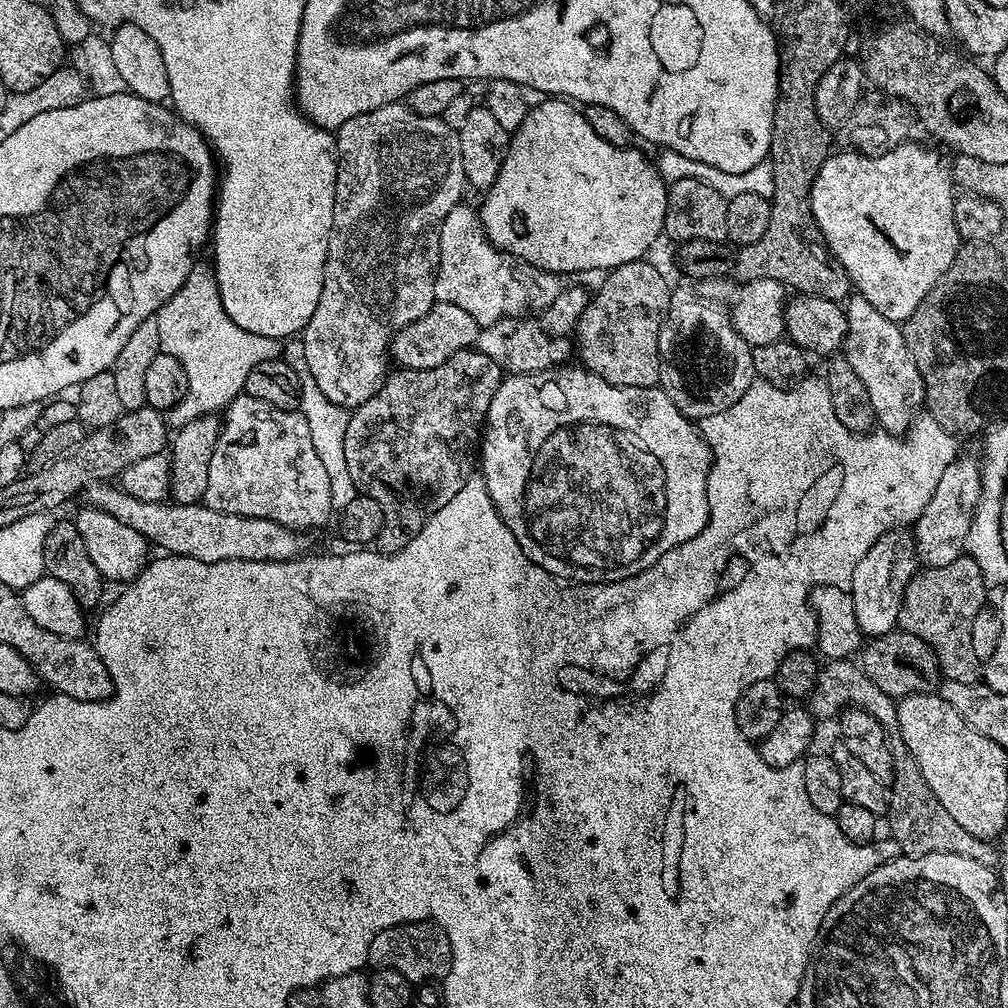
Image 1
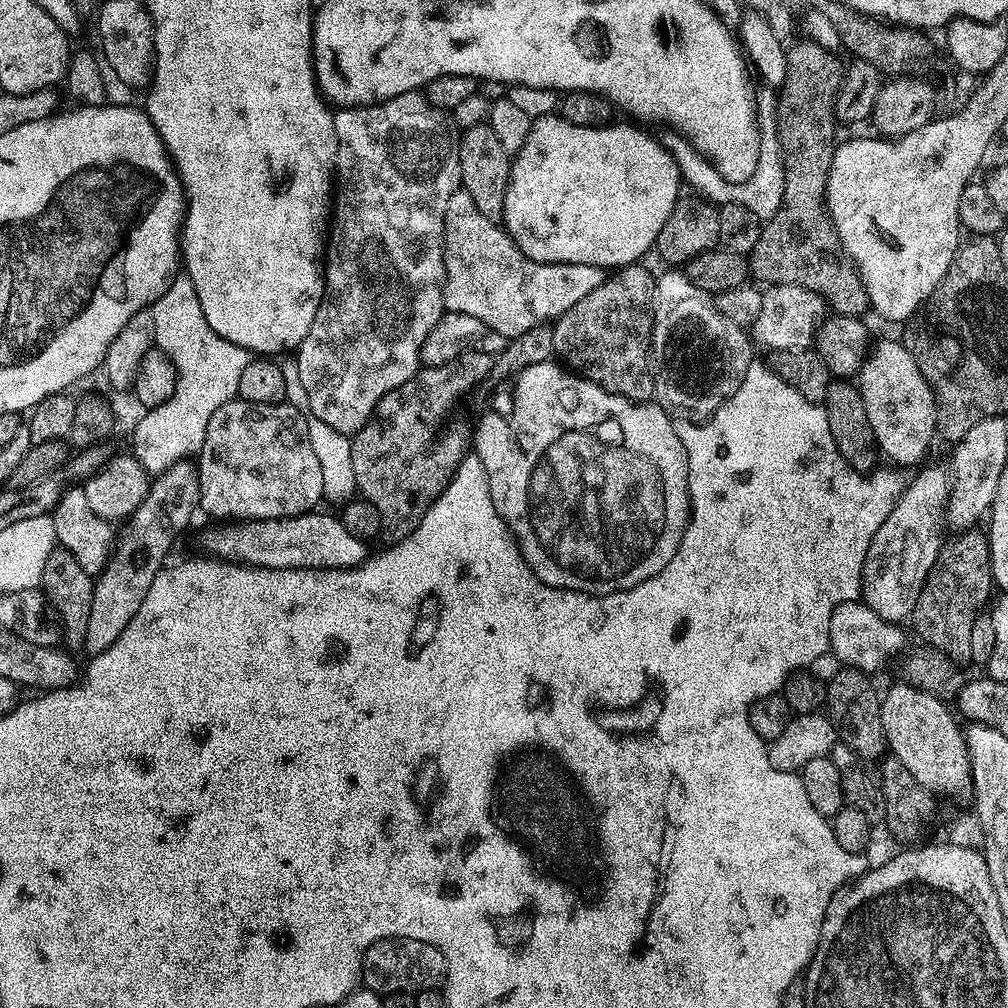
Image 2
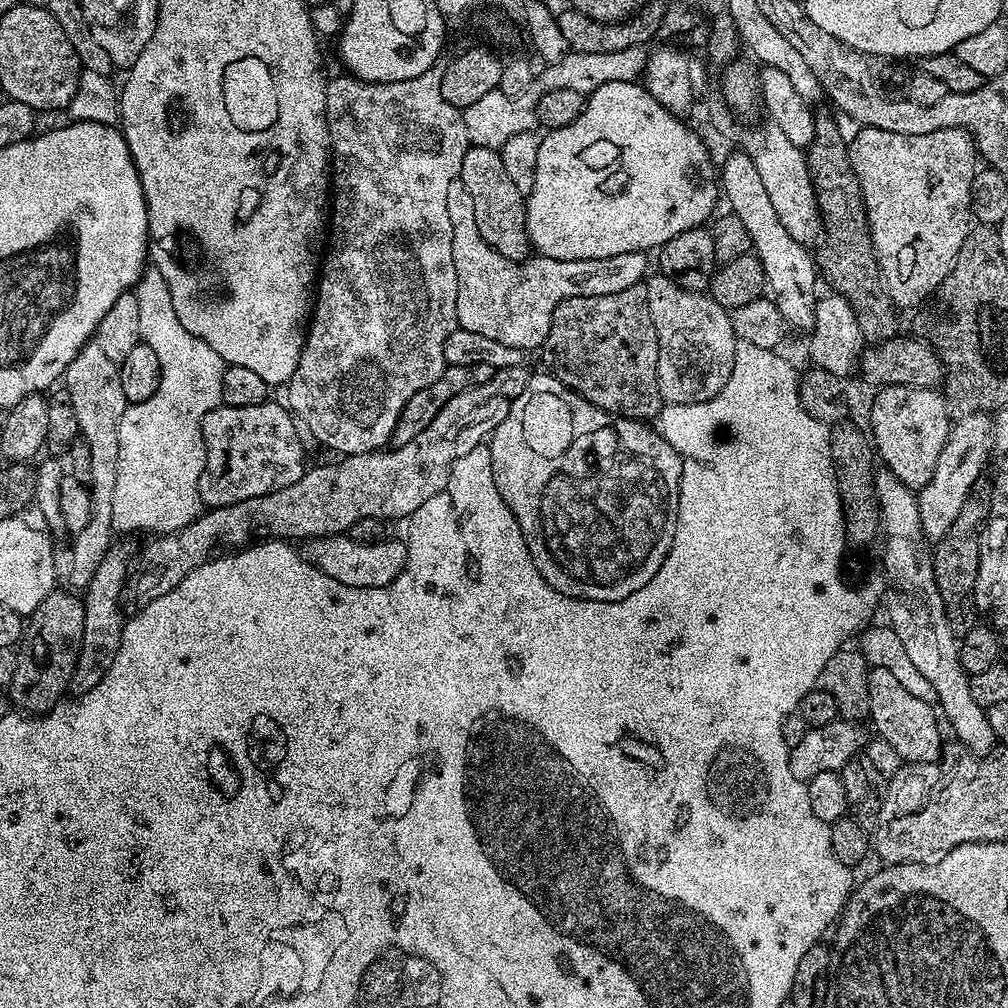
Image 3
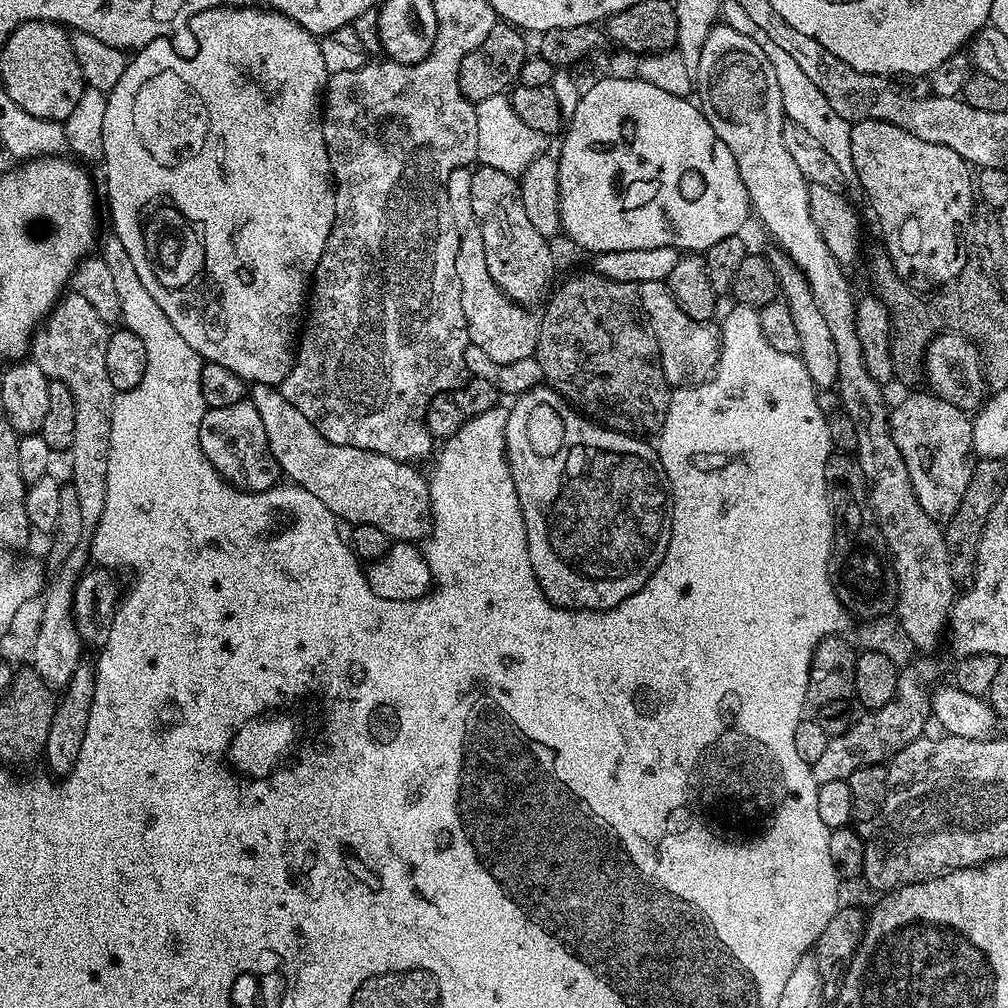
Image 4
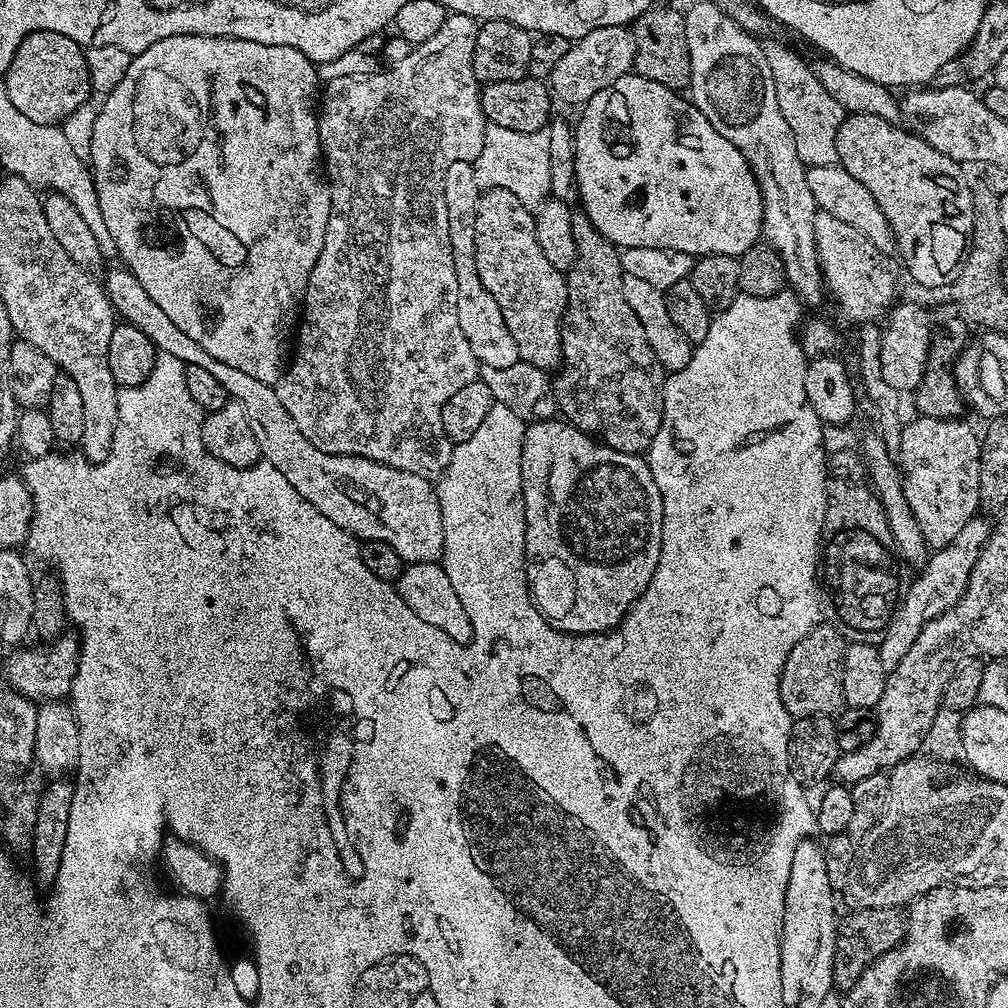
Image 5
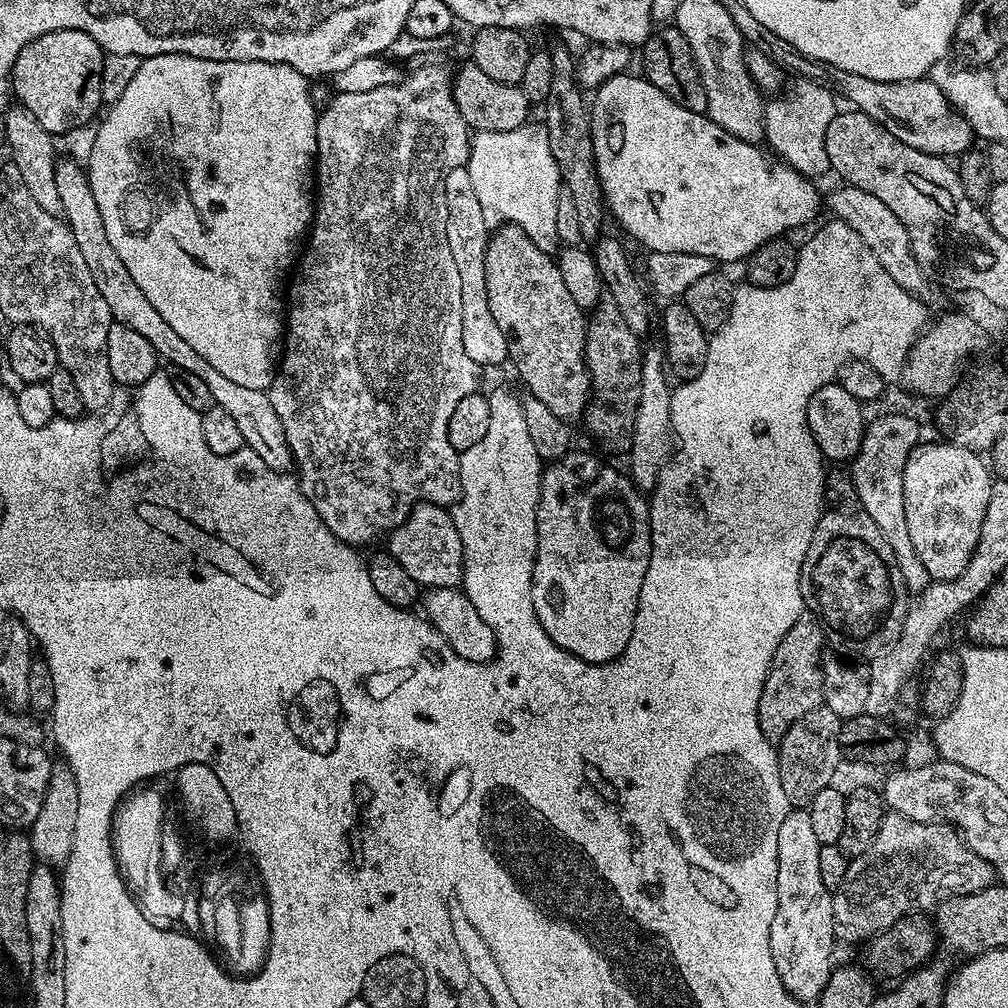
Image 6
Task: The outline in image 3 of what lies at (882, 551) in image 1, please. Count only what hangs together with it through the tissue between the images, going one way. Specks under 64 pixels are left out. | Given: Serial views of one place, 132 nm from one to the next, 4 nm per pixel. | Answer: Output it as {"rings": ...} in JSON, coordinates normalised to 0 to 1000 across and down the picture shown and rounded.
{"rings":[[[967,409],[961,413],[952,413],[940,429],[938,442],[935,442],[935,450],[931,450],[931,458],[927,462],[927,474],[912,485],[909,497],[911,510],[915,518],[915,526],[922,537],[934,536],[946,522],[946,514],[954,507],[955,500],[962,490],[968,476],[973,475],[976,459],[980,451],[985,451],[984,443],[985,414],[979,409]]]}

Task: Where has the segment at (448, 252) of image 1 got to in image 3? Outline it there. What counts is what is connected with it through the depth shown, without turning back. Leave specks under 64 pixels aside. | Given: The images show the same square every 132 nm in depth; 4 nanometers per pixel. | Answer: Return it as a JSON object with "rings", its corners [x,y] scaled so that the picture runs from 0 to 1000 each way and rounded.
{"rings":[[[455,178],[446,185],[442,204],[446,208],[450,268],[454,272],[453,322],[462,327],[470,327],[470,331],[490,335],[490,339],[502,339],[502,343],[521,347],[535,346],[539,342],[542,331],[546,331],[546,319],[550,315],[550,308],[554,308],[559,298],[570,294],[613,292],[613,288],[622,288],[624,284],[636,281],[645,270],[643,250],[622,250],[609,252],[605,256],[577,256],[576,258],[555,258],[528,252],[523,258],[507,258],[494,252],[494,248],[490,248],[490,244],[483,242],[478,232],[474,232],[474,220],[470,220],[470,199],[466,196],[466,188],[462,188],[462,185]]]}

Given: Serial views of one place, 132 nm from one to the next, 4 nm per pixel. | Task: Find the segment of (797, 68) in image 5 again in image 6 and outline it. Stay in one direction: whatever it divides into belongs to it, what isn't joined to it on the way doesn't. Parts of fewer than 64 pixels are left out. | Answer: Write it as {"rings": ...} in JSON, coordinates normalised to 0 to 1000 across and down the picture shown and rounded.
{"rings":[[[793,80],[784,103],[763,102],[758,109],[759,140],[771,151],[783,167],[803,178],[823,169],[822,154],[818,149],[820,126],[831,113],[830,96],[825,91],[802,80]]]}

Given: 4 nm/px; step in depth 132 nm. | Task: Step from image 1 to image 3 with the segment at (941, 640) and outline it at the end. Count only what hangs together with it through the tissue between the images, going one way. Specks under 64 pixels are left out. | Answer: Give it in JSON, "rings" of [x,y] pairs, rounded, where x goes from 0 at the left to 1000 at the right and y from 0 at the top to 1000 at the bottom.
{"rings":[[[973,474],[966,478],[954,507],[946,514],[946,522],[938,526],[934,536],[928,537],[925,561],[929,566],[929,576],[935,589],[935,597],[938,601],[940,616],[950,629],[961,627],[969,618],[968,578],[970,577],[970,558],[972,557],[972,534],[980,513],[984,511],[985,477]]]}

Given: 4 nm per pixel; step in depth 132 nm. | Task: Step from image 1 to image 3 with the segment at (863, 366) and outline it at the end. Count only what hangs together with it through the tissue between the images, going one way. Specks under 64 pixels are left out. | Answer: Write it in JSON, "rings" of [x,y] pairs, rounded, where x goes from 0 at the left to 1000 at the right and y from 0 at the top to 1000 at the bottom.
{"rings":[[[883,381],[872,386],[873,389],[865,397],[865,406],[861,409],[861,417],[865,420],[863,424],[863,437],[867,441],[868,447],[878,456],[880,467],[887,469],[891,475],[896,478],[901,484],[906,486],[912,486],[919,482],[919,478],[923,478],[923,474],[927,474],[927,462],[931,458],[931,450],[935,450],[935,442],[938,442],[940,438],[940,429],[943,427],[946,420],[945,414],[942,412],[942,406],[940,404],[940,398],[937,396],[936,392],[929,385],[908,385],[902,381]]]}

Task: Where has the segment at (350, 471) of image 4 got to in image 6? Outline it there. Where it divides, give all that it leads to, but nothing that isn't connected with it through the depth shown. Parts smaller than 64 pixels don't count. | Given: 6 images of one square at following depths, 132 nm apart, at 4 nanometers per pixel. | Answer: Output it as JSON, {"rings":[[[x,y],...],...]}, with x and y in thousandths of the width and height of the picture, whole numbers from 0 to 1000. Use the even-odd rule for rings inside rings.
{"rings":[[[60,157],[56,160],[54,169],[54,185],[56,186],[55,197],[60,198],[60,206],[63,217],[67,226],[72,230],[72,234],[77,245],[81,248],[81,253],[85,256],[86,267],[89,268],[93,281],[97,284],[97,289],[104,296],[105,302],[109,306],[112,318],[116,321],[129,323],[129,327],[141,331],[149,343],[153,343],[156,354],[160,358],[168,357],[172,366],[188,371],[196,371],[208,383],[208,391],[212,391],[212,402],[215,405],[224,407],[224,411],[232,414],[232,419],[236,419],[236,427],[240,427],[240,435],[243,441],[264,458],[274,468],[285,469],[291,463],[290,447],[284,438],[284,427],[280,427],[280,415],[272,411],[272,403],[268,403],[268,395],[265,388],[257,389],[250,387],[248,383],[238,383],[236,379],[228,379],[228,375],[222,374],[217,367],[212,367],[196,351],[196,347],[191,347],[189,343],[185,343],[182,335],[177,335],[173,327],[149,304],[145,292],[137,288],[133,276],[129,276],[129,268],[125,268],[125,263],[121,261],[121,256],[113,252],[113,244],[109,244],[109,236],[105,236],[105,224],[101,224],[101,211],[97,209],[97,200],[93,200],[93,192],[87,184],[87,172],[78,162],[68,158]],[[418,498],[400,520],[390,524],[384,533],[383,547],[411,573],[425,583],[456,583],[460,574],[460,543],[454,530],[451,511],[441,501]]]}

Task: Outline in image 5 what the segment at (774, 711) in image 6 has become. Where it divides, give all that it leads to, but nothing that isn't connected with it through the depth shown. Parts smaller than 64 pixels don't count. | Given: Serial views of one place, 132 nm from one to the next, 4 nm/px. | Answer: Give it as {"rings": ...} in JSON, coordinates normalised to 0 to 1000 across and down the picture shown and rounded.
{"rings":[[[811,617],[784,645],[774,670],[774,691],[788,712],[795,710],[825,710],[838,701],[835,688],[835,661],[839,636],[823,617]]]}

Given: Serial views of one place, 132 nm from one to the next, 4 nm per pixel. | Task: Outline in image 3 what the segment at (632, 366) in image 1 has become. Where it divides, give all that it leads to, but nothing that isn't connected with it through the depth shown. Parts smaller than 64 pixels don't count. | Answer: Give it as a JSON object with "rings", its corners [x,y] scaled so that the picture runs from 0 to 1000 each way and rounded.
{"rings":[[[638,281],[624,284],[622,288],[613,288],[613,292],[597,292],[596,294],[570,294],[564,298],[559,298],[550,308],[550,315],[546,319],[546,331],[542,331],[534,352],[540,356],[543,368],[552,376],[553,381],[560,381],[566,389],[572,389],[576,397],[584,403],[596,405],[604,413],[616,413],[624,419],[647,419],[655,412],[657,398],[653,387],[653,331],[649,327],[649,315],[645,315],[645,300],[643,299],[643,287]]]}

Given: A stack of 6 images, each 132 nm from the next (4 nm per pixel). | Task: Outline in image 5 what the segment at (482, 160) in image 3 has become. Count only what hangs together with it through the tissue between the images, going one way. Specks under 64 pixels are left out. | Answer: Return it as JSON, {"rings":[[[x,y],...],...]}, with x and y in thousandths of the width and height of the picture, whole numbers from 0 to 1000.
{"rings":[[[486,187],[476,191],[470,216],[470,252],[474,276],[486,288],[498,308],[498,315],[510,331],[517,357],[541,367],[555,366],[558,357],[558,323],[563,299],[563,279],[538,252],[534,244],[529,207],[514,200],[506,188]]]}

